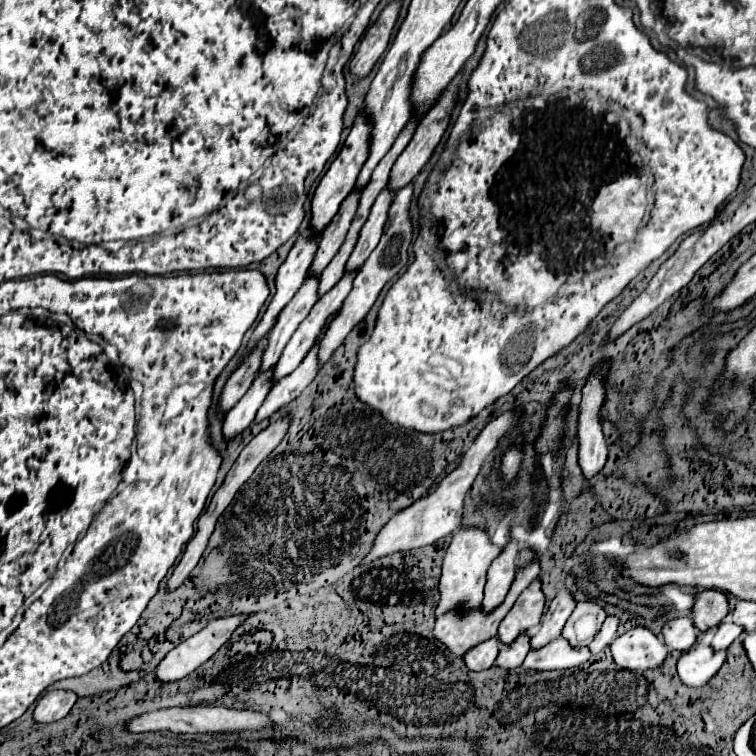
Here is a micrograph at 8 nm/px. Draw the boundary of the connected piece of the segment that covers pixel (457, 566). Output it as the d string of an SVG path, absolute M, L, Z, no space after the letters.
M461 527L453 539L451 545L445 553L443 559L443 575L439 581L439 591L441 591L441 601L437 607L437 615L449 611L449 609L457 609L457 607L479 607L483 601L483 587L487 581L487 567L491 565L491 559L495 559L495 555L499 555L499 551L503 551L503 547L491 543L489 533L481 527Z

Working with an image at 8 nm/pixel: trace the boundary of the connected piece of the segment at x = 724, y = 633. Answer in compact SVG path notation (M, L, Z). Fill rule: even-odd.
M723 621L719 627L717 627L717 631L715 631L715 637L713 637L713 641L711 641L711 647L713 649L727 649L731 643L733 643L733 639L735 637L739 637L743 633L743 627L739 627L739 625L735 625L733 621Z

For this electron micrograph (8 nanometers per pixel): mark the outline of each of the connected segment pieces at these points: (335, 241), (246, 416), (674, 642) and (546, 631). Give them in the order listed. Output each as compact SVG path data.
M349 193L349 197L341 203L339 207L339 213L335 215L335 219L327 225L327 229L323 231L321 235L321 241L319 241L319 251L315 253L315 263L311 263L309 267L309 273L311 271L323 271L329 261L335 257L335 253L339 251L345 235L347 235L347 229L355 217L355 209L357 209L357 201L359 201L359 193Z
M269 371L269 373L261 373L259 377L255 377L253 385L243 395L243 399L225 415L225 423L223 423L223 439L225 441L235 439L241 431L245 431L253 423L257 409L261 407L263 399L271 391L271 375L273 373Z
M677 617L671 619L663 625L661 629L663 633L663 641L669 649L677 649L677 651L687 651L693 647L697 633L695 633L695 625L689 617Z
M567 589L559 591L557 597L551 601L551 605L549 605L549 609L547 609L547 613L541 621L539 631L531 637L531 647L533 649L543 647L549 641L553 641L555 637L559 637L561 631L563 631L565 621L573 613L575 605L577 605L577 601L575 601L575 595L571 591L567 591Z

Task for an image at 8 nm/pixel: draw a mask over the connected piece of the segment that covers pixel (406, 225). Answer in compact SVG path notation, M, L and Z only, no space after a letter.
M413 183L407 185L405 189L399 191L399 195L395 195L395 203L391 205L391 211L389 211L389 217L387 217L387 223L385 223L385 231L381 235L381 241L379 245L375 247L375 251L369 255L369 259L365 261L365 265L361 267L361 271L357 273L355 277L355 283L353 283L353 289L351 293L347 295L339 315L331 321L325 337L321 339L319 343L319 353L317 353L317 359L319 359L319 367L331 359L333 351L343 343L343 339L351 333L351 329L369 313L369 309L373 307L375 299L379 297L383 285L393 279L405 265L407 265L407 251L409 251L409 245L413 241L413 227L411 227L411 221L409 221L409 203L411 203L411 195L413 195Z

